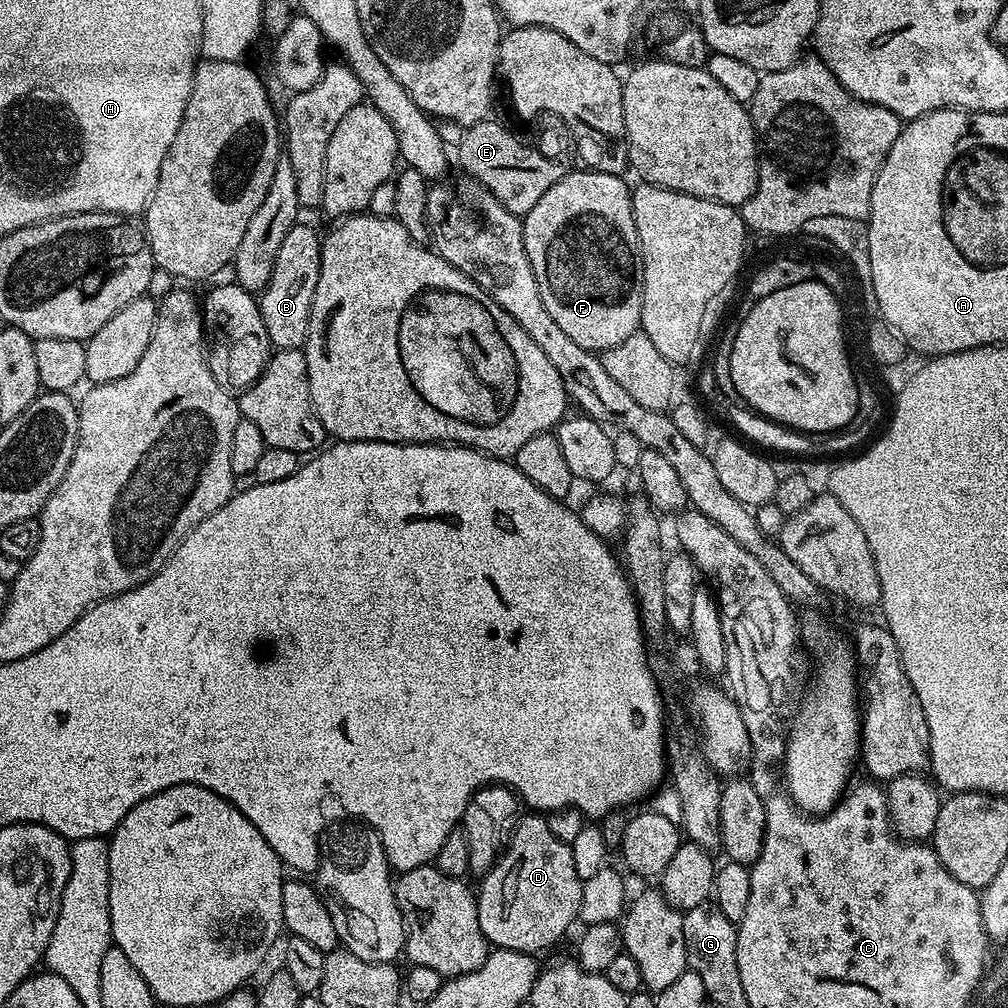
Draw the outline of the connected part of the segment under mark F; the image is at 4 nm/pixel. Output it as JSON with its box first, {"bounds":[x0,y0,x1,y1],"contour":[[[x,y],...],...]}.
{"bounds":[523,170,644,354],"contour":[[[575,170],[561,175],[534,210],[523,217],[524,245],[550,318],[587,352],[602,354],[618,342],[626,342],[640,328],[644,293],[644,259],[640,253],[638,230],[632,209],[632,188],[623,176]]]}

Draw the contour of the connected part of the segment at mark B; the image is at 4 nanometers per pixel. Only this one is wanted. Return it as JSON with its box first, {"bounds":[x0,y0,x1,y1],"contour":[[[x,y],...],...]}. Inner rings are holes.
{"bounds":[258,222,321,349],"contour":[[[298,222],[282,238],[282,246],[278,250],[278,258],[274,262],[274,270],[270,274],[270,282],[263,292],[259,293],[258,303],[262,322],[266,326],[268,343],[273,349],[303,349],[308,340],[310,326],[310,310],[314,302],[314,290],[318,286],[320,273],[321,233],[316,233],[310,225]]]}

